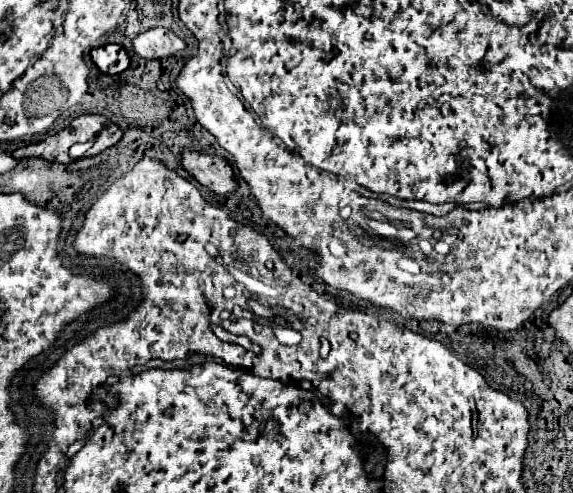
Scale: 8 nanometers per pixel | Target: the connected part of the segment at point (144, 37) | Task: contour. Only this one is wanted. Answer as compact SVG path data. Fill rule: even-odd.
M165 27L147 29L145 33L141 33L133 39L133 49L143 59L171 57L173 53L181 51L183 47L185 47L185 43L173 31L169 31Z

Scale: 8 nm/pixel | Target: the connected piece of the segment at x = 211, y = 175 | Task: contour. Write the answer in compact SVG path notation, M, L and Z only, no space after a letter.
M183 151L181 155L181 167L193 175L203 187L215 191L215 193L229 193L237 187L231 167L223 157L207 155L199 151Z

